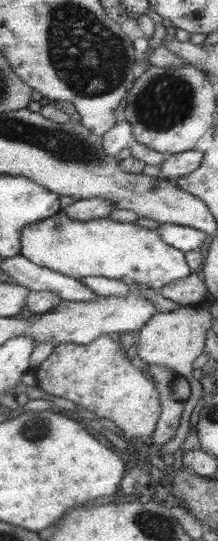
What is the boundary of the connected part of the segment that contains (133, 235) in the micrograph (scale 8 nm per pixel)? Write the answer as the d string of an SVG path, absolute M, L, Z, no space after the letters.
M54 213L46 220L32 223L23 230L23 255L35 265L51 271L80 277L102 276L133 285L146 285L161 290L171 281L182 280L194 273L185 254L167 245L157 229L147 229L136 223L119 223L109 217L80 222L64 213Z

